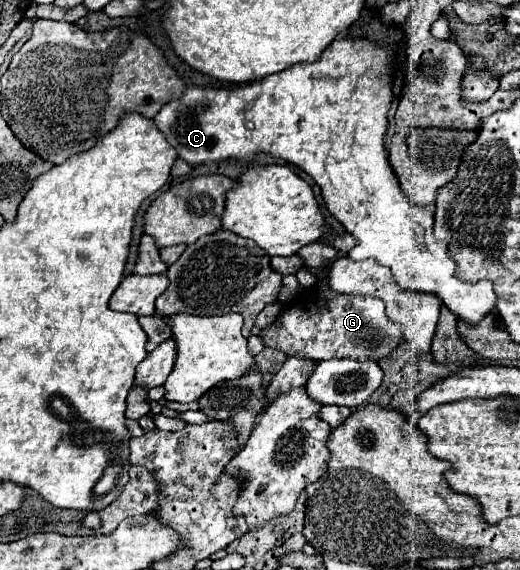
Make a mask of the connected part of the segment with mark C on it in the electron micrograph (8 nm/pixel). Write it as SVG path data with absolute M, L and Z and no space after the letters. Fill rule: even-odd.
M337 39L321 53L317 61L297 63L249 87L189 87L179 99L173 99L161 107L161 111L155 115L155 125L167 135L167 141L173 145L177 155L193 167L219 161L249 161L257 153L267 153L271 157L293 163L313 177L313 181L321 187L327 209L357 239L357 245L349 251L351 259L375 259L377 263L387 265L397 287L405 291L435 293L459 321L475 327L487 315L497 315L497 295L493 293L493 285L489 285L489 281L465 283L455 277L455 263L447 255L447 245L435 241L433 237L433 215L423 213L417 205L407 201L387 161L383 139L389 125L387 113L393 99L389 87L389 61L389 49L375 47L363 39Z

